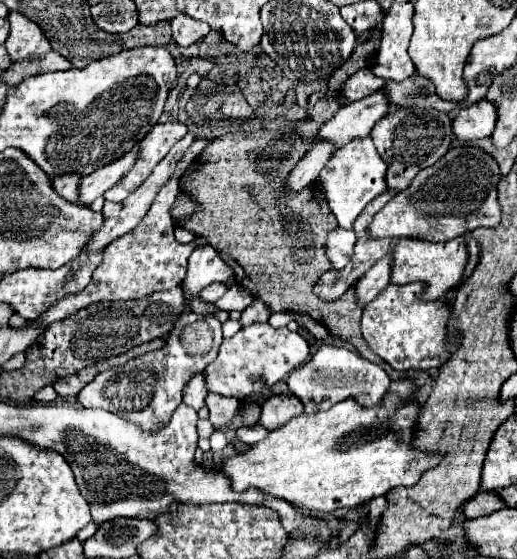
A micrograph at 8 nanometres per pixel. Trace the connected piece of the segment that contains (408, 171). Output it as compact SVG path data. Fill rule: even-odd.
M397 107L375 123L371 139L387 163L387 185L395 191L403 191L421 169L433 165L451 147L451 117L441 111L431 111L431 107L427 107L427 111L415 111L415 107Z

